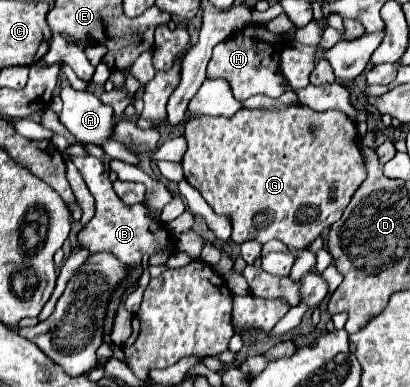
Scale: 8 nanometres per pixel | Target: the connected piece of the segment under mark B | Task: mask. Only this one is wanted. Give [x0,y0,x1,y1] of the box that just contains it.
[72,154,170,268]

